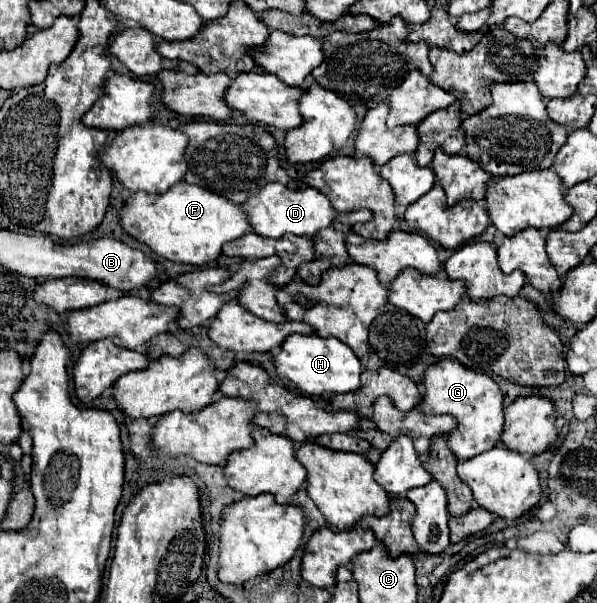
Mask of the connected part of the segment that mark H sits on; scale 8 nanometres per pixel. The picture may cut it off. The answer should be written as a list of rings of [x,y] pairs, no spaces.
[[[289,334],[279,348],[271,350],[271,354],[279,380],[287,380],[287,384],[301,394],[331,396],[353,392],[359,388],[359,376],[363,372],[363,366],[355,358],[353,350],[337,338],[321,338],[317,334]]]

